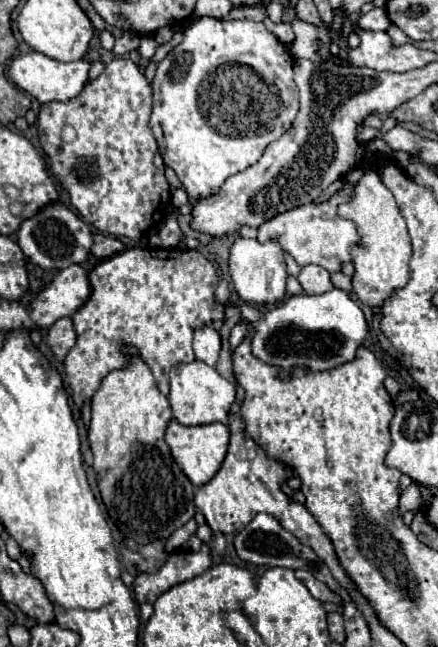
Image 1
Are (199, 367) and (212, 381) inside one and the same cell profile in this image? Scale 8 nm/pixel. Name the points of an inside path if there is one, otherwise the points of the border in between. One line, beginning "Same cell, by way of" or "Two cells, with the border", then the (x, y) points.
Same cell, by way of (203, 376)

